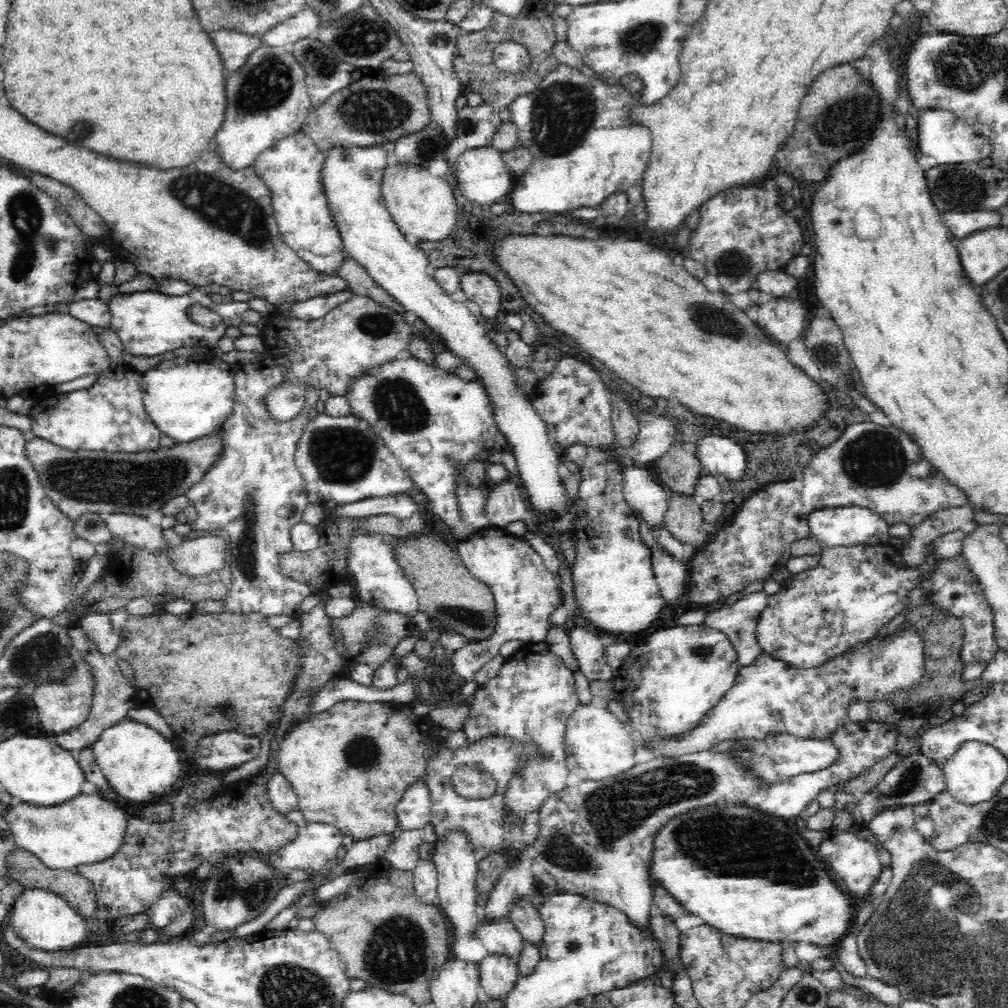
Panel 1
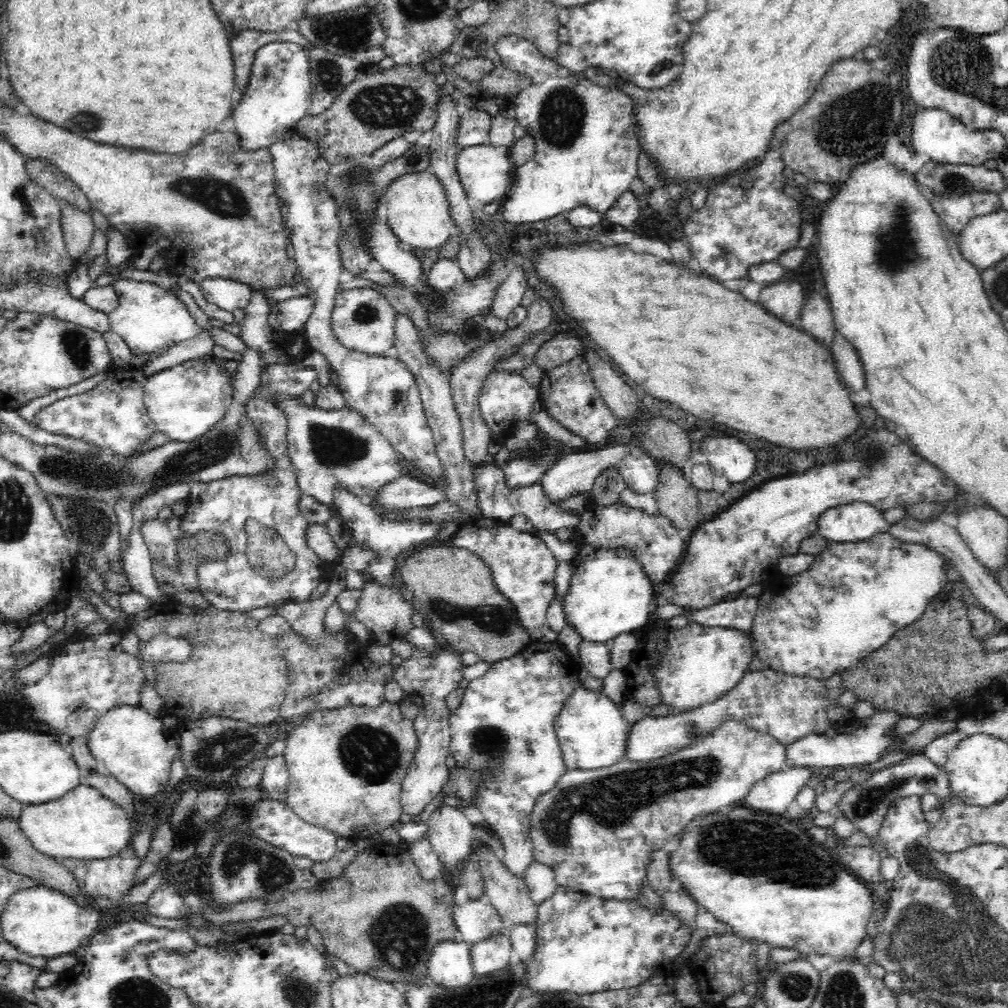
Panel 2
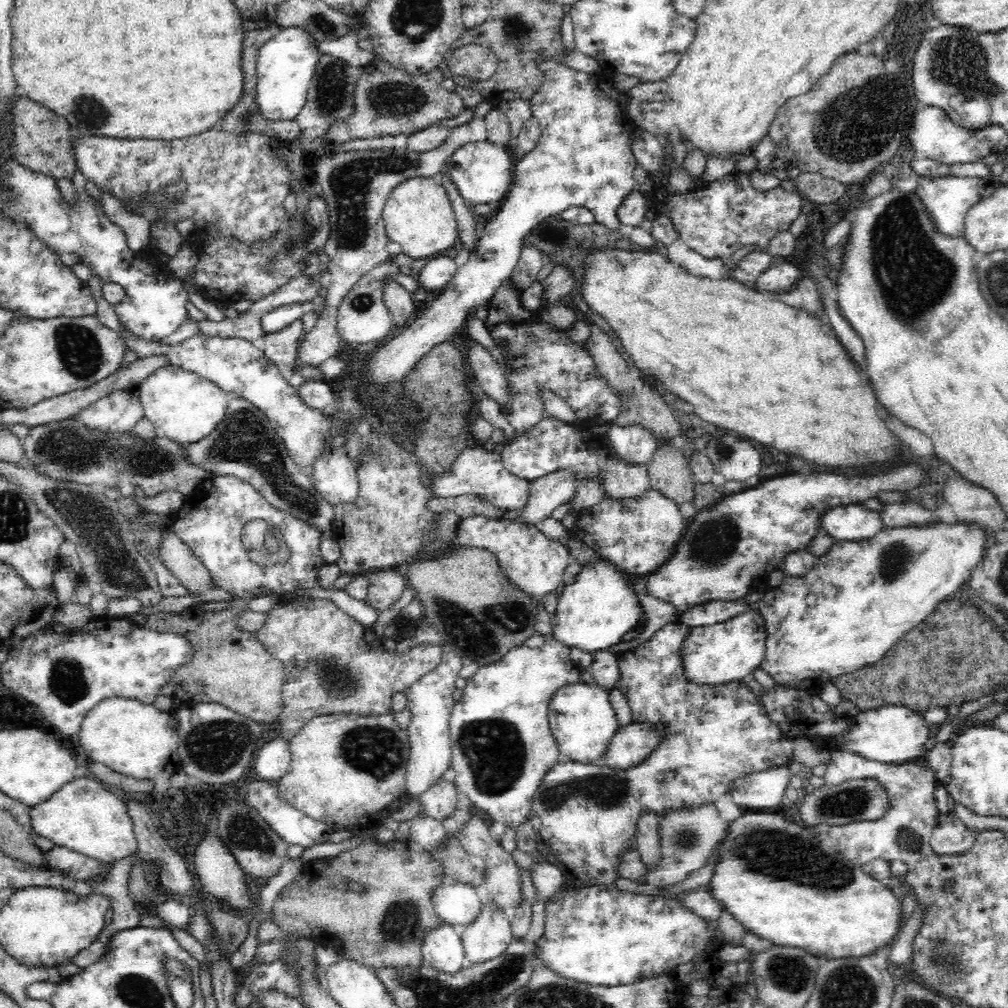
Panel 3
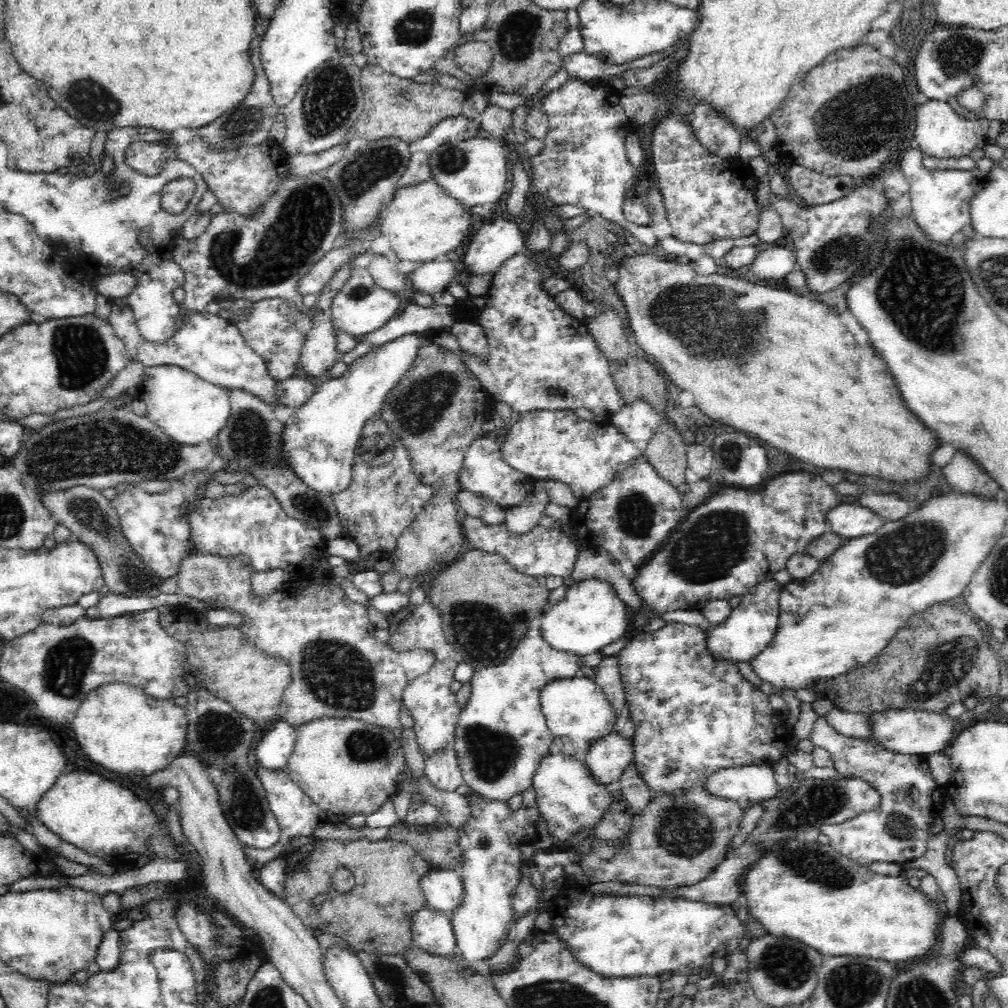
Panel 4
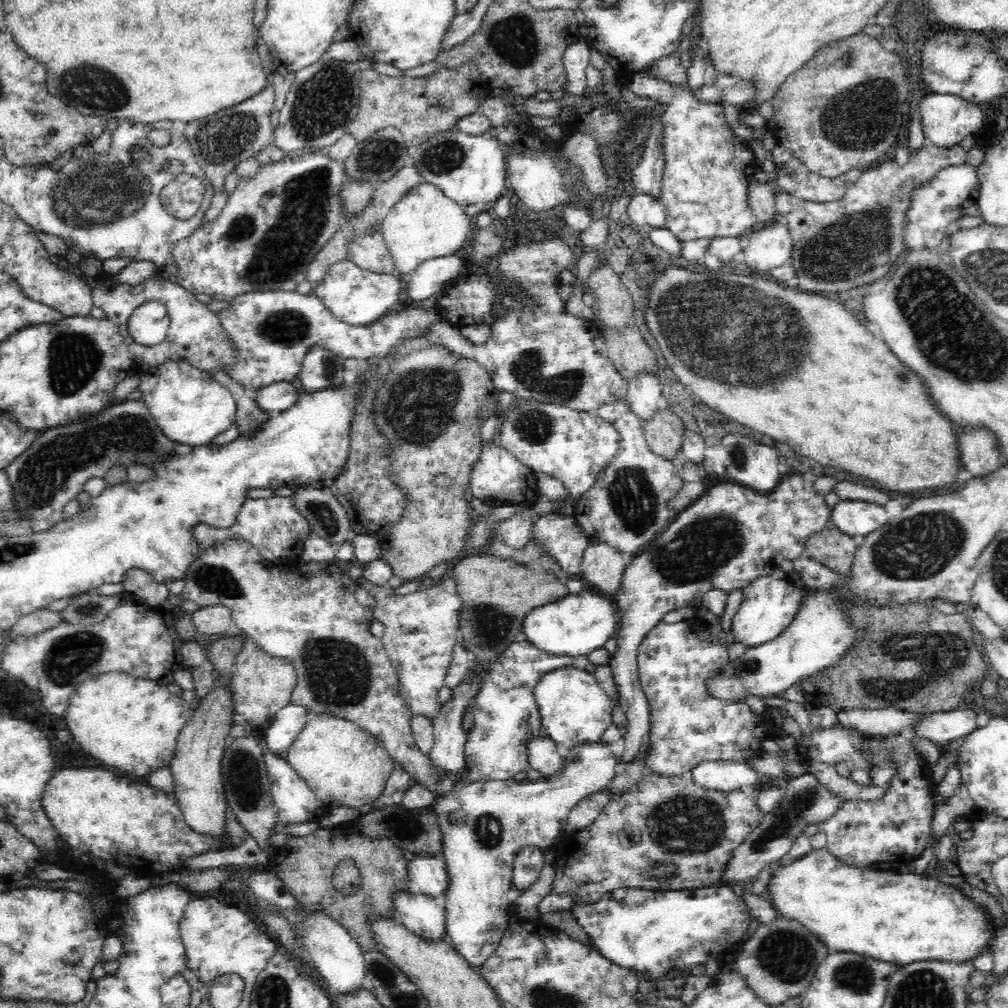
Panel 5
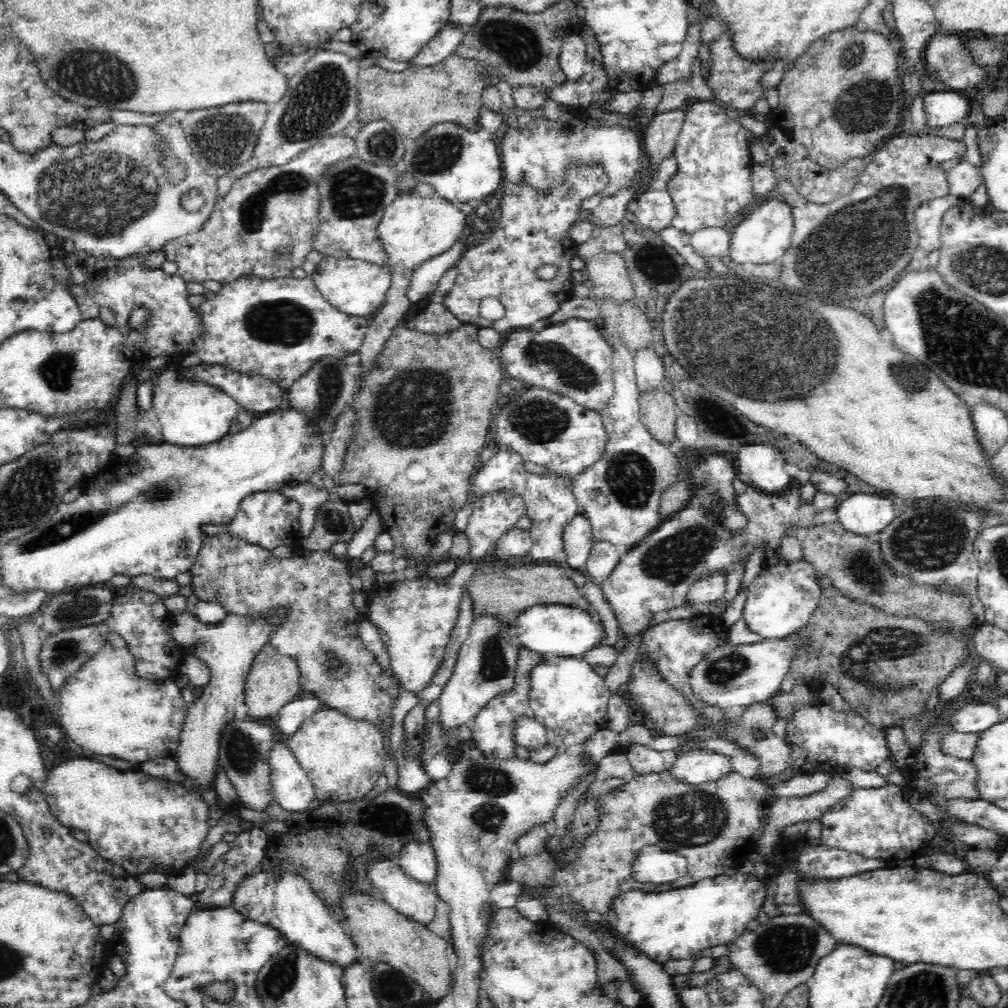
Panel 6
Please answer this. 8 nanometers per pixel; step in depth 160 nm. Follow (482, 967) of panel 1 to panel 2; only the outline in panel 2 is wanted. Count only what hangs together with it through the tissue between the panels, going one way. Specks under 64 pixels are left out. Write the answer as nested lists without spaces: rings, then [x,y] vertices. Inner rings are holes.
[[[498,933],[477,943],[469,944],[473,973],[478,978],[490,976],[496,970],[513,962],[512,943],[509,935]]]

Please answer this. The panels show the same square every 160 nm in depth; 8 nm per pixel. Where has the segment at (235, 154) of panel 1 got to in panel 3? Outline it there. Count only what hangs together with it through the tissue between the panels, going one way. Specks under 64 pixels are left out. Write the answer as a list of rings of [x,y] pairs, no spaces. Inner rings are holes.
[[[303,25],[281,27],[260,46],[257,52],[255,101],[271,122],[295,120],[300,114],[321,54],[318,39]]]

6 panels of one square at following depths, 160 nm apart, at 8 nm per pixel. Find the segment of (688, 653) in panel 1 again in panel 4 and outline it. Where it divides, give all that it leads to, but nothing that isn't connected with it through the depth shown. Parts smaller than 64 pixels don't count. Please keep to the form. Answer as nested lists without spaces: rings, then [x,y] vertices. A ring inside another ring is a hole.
[[[773,578],[752,586],[741,598],[741,603],[731,610],[728,618],[712,626],[706,633],[707,650],[714,655],[714,659],[727,659],[727,662],[748,662],[754,655],[760,654],[772,642],[779,626],[780,606],[779,598],[783,590],[780,583]]]

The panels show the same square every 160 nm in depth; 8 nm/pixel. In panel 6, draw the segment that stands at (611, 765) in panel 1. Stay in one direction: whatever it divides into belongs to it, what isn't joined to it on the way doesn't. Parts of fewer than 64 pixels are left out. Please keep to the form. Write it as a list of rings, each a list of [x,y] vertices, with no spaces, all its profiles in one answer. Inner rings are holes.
[[[560,655],[552,659],[542,659],[529,670],[530,713],[554,732],[554,746],[559,751],[584,744],[594,732],[605,726],[610,696],[611,692],[605,687],[602,676],[585,659],[580,661],[571,655]]]

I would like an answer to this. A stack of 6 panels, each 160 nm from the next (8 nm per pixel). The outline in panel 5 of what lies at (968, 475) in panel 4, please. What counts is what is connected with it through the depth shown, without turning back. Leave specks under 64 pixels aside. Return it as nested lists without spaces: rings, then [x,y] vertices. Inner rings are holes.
[[[992,430],[962,431],[959,446],[960,458],[964,458],[964,470],[968,470],[972,478],[988,474],[988,470],[996,470],[996,466],[1004,462],[1002,445]]]

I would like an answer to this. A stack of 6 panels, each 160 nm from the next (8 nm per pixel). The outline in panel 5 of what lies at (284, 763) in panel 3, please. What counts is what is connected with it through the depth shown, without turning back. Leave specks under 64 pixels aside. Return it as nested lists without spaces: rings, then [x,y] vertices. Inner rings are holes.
[[[288,704],[275,714],[264,732],[264,742],[268,742],[268,753],[280,754],[295,741],[309,717],[309,711],[297,704]]]

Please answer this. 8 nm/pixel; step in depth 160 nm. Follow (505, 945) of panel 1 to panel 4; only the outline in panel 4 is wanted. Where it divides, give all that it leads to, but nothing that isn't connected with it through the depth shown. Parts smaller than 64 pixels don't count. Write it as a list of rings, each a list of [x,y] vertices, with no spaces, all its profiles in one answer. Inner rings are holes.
[[[428,868],[422,873],[420,885],[430,910],[452,911],[464,894],[457,871]]]

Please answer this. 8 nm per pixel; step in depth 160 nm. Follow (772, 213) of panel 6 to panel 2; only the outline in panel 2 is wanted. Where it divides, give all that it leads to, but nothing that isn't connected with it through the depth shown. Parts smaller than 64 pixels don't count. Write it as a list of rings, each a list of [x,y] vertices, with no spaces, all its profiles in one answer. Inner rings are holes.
[[[777,280],[764,286],[758,303],[772,314],[786,319],[788,323],[797,323],[805,302],[804,290],[796,280]]]

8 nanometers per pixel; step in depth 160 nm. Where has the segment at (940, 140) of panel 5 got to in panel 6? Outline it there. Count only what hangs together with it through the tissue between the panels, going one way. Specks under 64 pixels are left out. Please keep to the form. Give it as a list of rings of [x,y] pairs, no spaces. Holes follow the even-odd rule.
[[[930,91],[922,93],[922,97],[929,128],[946,128],[969,115],[971,105],[962,92]]]

